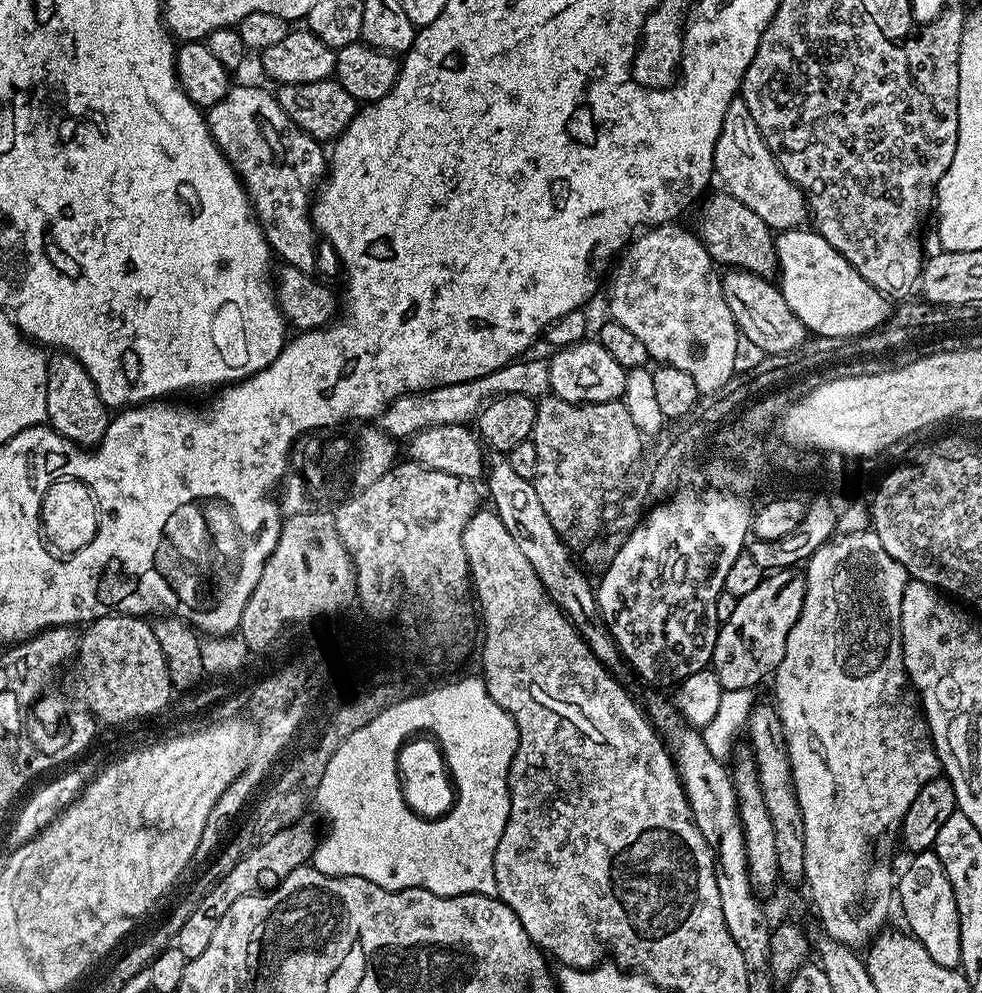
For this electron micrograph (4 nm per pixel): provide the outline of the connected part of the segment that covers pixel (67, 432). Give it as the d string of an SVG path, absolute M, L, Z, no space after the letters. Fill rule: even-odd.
M57 351L48 356L48 377L46 378L47 423L58 434L81 446L95 446L106 434L110 410L102 402L86 366L70 352Z

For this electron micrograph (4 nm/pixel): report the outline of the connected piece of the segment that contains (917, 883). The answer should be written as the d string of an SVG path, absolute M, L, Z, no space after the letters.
M935 851L917 852L911 857L912 861L904 868L900 880L898 876L898 908L904 911L904 920L907 931L916 937L922 946L926 946L926 954L938 962L938 966L956 968L960 962L960 923L958 922L958 910L954 902L954 894L950 882L946 878L946 870L938 862Z

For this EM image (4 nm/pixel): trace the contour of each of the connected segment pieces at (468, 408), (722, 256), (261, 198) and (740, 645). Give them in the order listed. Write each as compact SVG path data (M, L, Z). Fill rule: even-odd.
M531 358L514 360L511 364L470 382L432 388L426 392L408 392L388 404L387 410L380 413L378 426L397 440L404 440L430 426L471 423L479 415L485 403L494 397L522 394L536 400L546 396L550 391L547 361Z
M717 190L710 196L699 205L700 217L694 225L694 231L704 243L710 258L717 265L727 266L729 269L740 268L743 272L771 277L774 272L773 229L768 228L766 222L762 222L762 218L758 218L754 210L750 210L750 206L742 206L738 198L729 196L727 192Z
M240 84L237 88L236 85L229 87L226 98L222 98L222 102L218 102L213 108L207 109L206 119L210 134L219 146L220 153L228 159L230 166L240 177L244 191L252 202L252 211L260 221L264 237L267 238L273 253L279 259L281 256L284 259L283 263L289 268L315 273L317 271L315 244L316 240L318 241L318 232L310 215L308 192L315 193L326 176L326 152L325 149L324 152L320 149L323 148L321 141L314 139L313 136L307 136L297 124L293 124L291 118L280 109L280 103L271 91L255 88L252 84ZM288 140L296 140L296 152L291 152L292 144Z
M799 567L777 568L750 594L739 597L730 620L719 625L711 671L726 691L757 687L763 676L771 677L786 654L786 638L802 614L806 594L804 572Z

